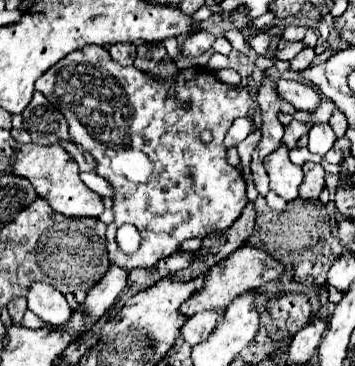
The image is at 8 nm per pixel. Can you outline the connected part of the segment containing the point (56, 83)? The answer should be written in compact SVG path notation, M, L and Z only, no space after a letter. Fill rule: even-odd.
M87 46L71 52L35 82L35 90L63 112L75 144L83 146L95 158L95 174L103 176L113 188L115 220L107 226L107 254L113 264L127 270L153 268L157 260L171 256L183 240L227 230L241 216L247 204L245 182L241 172L227 164L223 138L235 118L247 116L251 98L243 86L235 88L239 92L237 98L229 98L227 92L231 88L207 68L187 68L173 80L155 80L135 66L123 68L115 64L103 46ZM183 104L189 104L189 110ZM203 130L209 130L213 136L207 144L201 140ZM125 222L133 224L141 234L141 244L133 254L125 254L115 240L117 228Z

